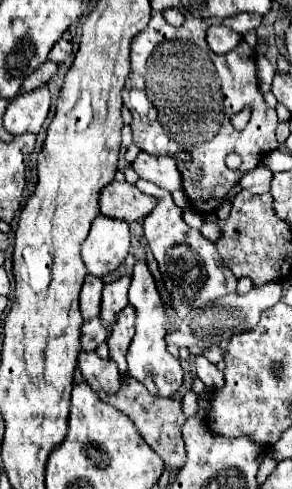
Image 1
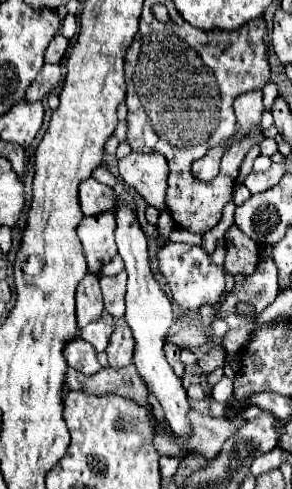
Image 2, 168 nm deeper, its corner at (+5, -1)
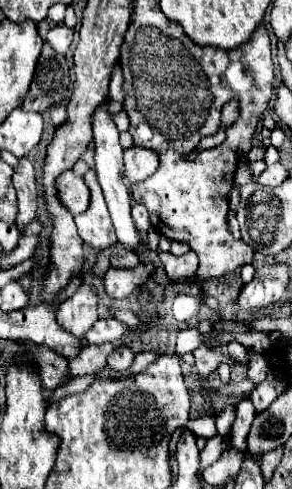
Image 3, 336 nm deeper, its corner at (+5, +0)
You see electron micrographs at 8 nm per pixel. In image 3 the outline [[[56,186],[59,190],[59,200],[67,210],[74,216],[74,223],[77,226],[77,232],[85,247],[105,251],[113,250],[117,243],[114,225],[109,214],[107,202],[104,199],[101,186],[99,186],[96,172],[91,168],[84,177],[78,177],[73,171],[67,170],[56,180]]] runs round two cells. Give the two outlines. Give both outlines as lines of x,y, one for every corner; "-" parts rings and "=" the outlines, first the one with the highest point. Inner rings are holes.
93,168
85,174
84,179
87,187
89,187
91,203
85,213
74,216
79,237
87,249
91,247
97,251
105,251
110,247
110,250
113,250
118,241
107,202
=
67,170
56,180
59,200
73,216
85,213
91,203
89,187
84,177
78,177
73,171

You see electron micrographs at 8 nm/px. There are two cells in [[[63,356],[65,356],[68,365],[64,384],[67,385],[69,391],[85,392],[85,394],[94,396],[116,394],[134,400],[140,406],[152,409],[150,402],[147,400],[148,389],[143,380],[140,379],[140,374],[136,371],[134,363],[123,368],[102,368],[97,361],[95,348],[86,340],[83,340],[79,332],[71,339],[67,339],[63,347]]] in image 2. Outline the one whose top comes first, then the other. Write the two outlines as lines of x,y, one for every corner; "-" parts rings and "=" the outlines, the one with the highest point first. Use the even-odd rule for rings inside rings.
79,332
71,339
67,339
63,347
63,356
65,356
68,366
76,368
76,371
85,376
93,376
100,372
102,368
99,361
97,361
95,348
86,340
83,340
=
134,363
123,368
101,368
100,372
93,376
85,376
76,371
76,368
68,366
64,384
67,385
69,391
85,392
94,396
116,394
152,409
147,400
148,389
140,379

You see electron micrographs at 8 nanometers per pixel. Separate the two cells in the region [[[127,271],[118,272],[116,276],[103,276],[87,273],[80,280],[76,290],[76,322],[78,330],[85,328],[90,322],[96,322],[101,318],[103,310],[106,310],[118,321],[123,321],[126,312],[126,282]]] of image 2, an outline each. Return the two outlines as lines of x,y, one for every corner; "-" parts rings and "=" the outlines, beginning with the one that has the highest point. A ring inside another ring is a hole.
127,271
118,272
116,276
100,277
104,310
118,321
123,321
126,312
127,278
=
87,273
76,290
76,322
78,330
101,318
104,300
100,287
100,276

